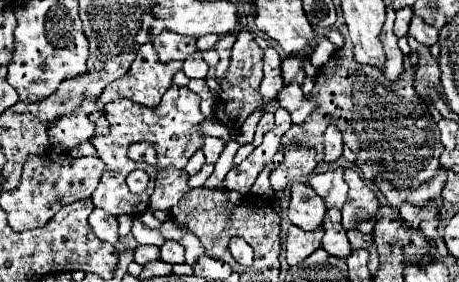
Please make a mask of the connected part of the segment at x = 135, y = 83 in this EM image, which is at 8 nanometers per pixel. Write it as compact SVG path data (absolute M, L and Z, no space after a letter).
M151 43L143 45L143 47L139 49L135 61L131 63L131 69L123 75L123 79L117 79L117 81L109 83L109 85L103 89L103 93L99 95L99 99L97 99L97 109L99 109L99 111L91 113L91 121L95 123L95 135L107 135L109 129L111 129L111 125L109 125L109 121L107 121L107 117L105 117L105 105L107 105L109 101L115 101L115 99L121 97L121 99L131 99L131 101L135 101L135 103L141 103L141 105L145 105L145 107L155 107L155 105L159 105L163 93L171 87L171 79L173 79L173 75L175 75L181 67L183 67L183 61L161 63L161 61L155 57L153 45L151 45Z

